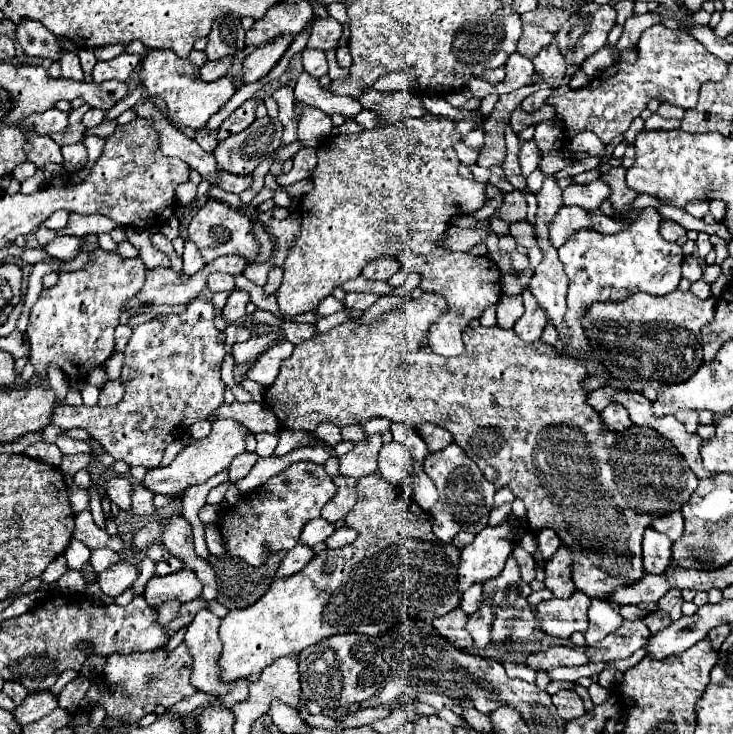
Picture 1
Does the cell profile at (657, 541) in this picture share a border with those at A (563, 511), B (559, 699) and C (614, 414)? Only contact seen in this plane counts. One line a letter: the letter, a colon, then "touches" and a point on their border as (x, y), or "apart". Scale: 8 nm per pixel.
A: touches (641, 550)
B: apart
C: apart

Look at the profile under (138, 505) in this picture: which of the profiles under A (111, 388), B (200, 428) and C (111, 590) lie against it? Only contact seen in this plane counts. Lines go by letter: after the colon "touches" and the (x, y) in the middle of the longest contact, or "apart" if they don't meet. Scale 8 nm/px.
A: apart
B: apart
C: apart

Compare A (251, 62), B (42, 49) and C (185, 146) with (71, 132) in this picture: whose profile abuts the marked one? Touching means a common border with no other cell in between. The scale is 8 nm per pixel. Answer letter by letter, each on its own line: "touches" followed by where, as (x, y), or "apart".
A: apart
B: apart
C: apart

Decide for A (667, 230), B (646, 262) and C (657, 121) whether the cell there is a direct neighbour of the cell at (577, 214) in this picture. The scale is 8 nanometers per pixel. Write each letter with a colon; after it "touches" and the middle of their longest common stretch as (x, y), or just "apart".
A: apart
B: touches (573, 236)
C: apart

